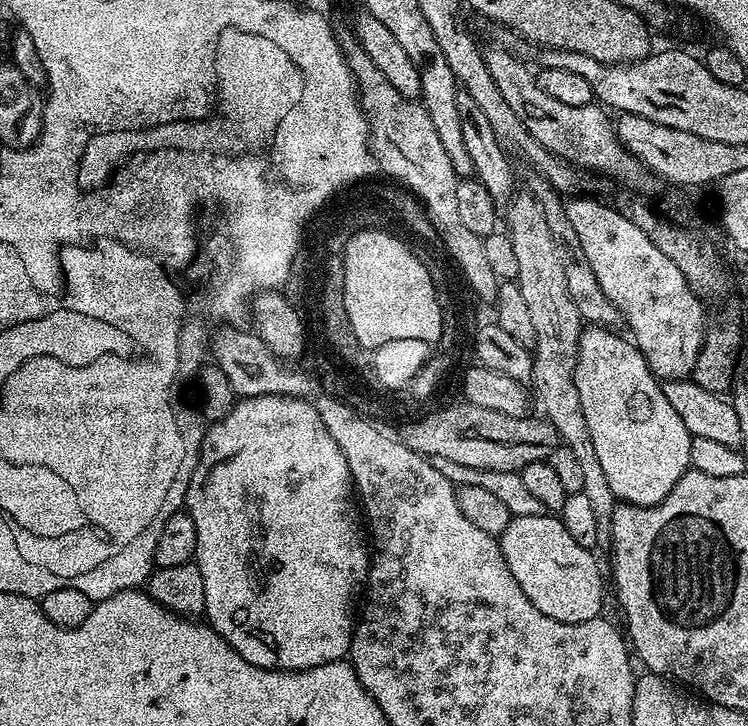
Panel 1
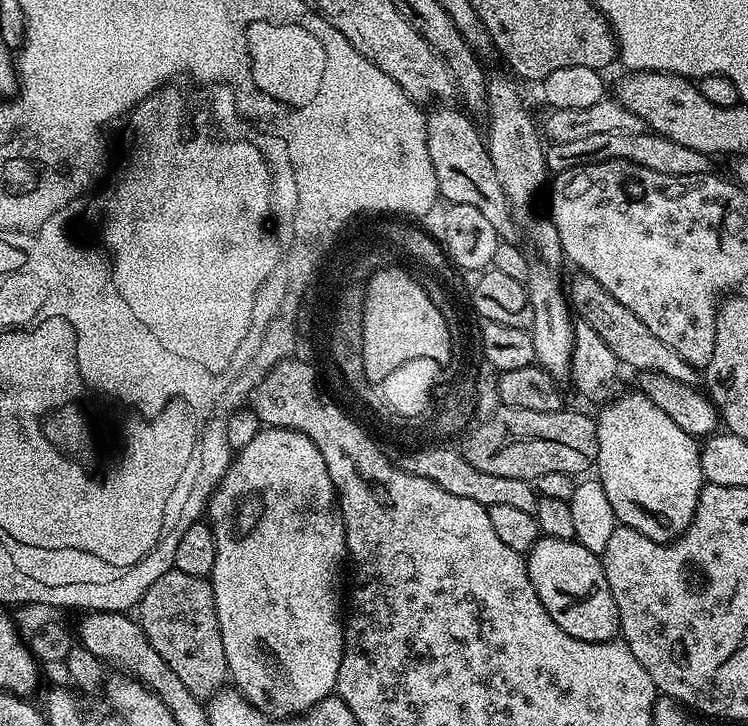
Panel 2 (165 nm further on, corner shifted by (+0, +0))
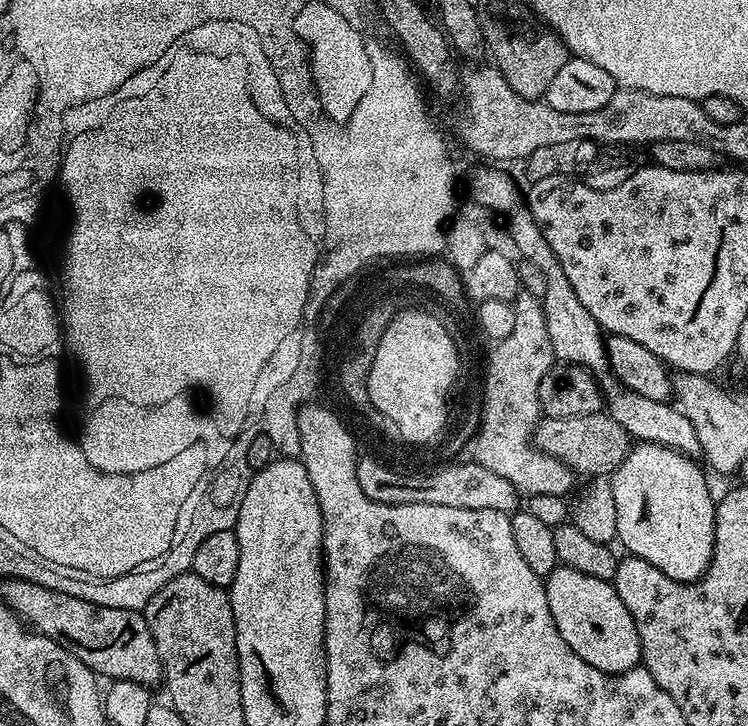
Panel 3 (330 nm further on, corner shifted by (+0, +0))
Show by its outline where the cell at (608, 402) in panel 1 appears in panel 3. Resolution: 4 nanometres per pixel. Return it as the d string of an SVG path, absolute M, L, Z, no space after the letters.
M636 442L629 447L622 466L618 466L610 477L614 490L614 507L618 513L618 544L625 548L623 551L627 555L642 558L650 562L650 566L658 566L666 578L674 578L683 584L691 584L700 579L710 566L714 554L717 501L714 496L712 500L708 480L704 477L705 469L700 469L696 463L693 457L683 456L660 444Z

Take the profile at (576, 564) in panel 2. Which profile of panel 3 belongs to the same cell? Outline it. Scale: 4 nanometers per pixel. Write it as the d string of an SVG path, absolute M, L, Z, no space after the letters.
M557 566L543 581L554 626L558 626L558 634L566 638L566 646L570 646L582 662L590 662L590 666L613 674L641 663L638 626L634 626L634 618L630 618L630 610L626 610L622 598L618 598L611 580L590 578L590 574L582 574L582 570Z

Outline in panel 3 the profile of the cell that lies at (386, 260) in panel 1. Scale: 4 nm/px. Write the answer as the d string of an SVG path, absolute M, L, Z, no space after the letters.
M405 307L403 310L397 311L392 317L392 321L386 326L386 334L384 335L384 344L378 345L376 352L376 363L370 368L370 392L372 400L376 400L379 408L384 408L386 418L389 425L393 429L400 431L400 436L404 440L409 440L412 444L424 444L427 440L435 441L438 437L440 429L440 420L444 420L444 399L448 393L448 380L452 380L452 372L456 372L456 352L452 352L452 339L444 336L444 328L440 328L440 323L436 320L428 320L428 316L423 316L421 312L412 312Z

